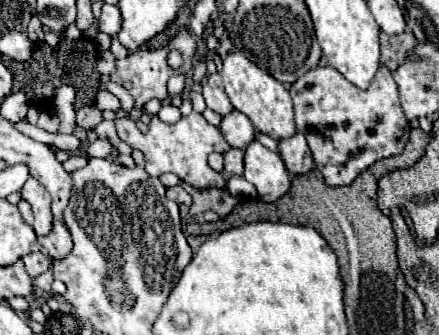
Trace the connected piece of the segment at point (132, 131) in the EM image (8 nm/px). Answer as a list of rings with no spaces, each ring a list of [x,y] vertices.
[[[103,112],[105,120],[114,120],[117,123],[118,135],[131,148],[137,148],[145,154],[145,170],[151,176],[161,176],[165,172],[177,174],[185,184],[195,186],[195,188],[225,188],[225,180],[219,172],[211,170],[207,164],[207,156],[211,152],[227,152],[231,146],[225,142],[223,134],[219,128],[211,126],[203,114],[191,112],[187,118],[181,118],[177,124],[165,124],[159,118],[153,116],[149,124],[149,132],[141,134],[139,128],[135,126],[135,120],[129,116],[118,119],[115,112]]]

